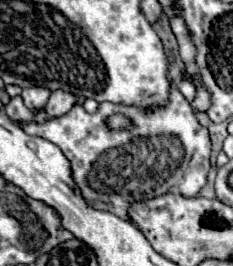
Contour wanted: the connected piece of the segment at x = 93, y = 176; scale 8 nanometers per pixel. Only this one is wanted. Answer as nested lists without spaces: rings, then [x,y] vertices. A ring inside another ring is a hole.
[[[170,82],[170,102],[166,106],[154,106],[152,112],[144,112],[136,106],[102,102],[94,114],[88,114],[76,104],[68,114],[48,118],[42,124],[16,124],[28,134],[54,142],[64,152],[70,160],[72,178],[90,208],[116,214],[124,220],[128,218],[128,208],[136,200],[150,200],[166,192],[186,198],[198,196],[210,172],[212,142],[208,130],[198,124],[192,106],[174,82]],[[116,112],[132,118],[136,128],[130,132],[108,130],[104,120]]]

